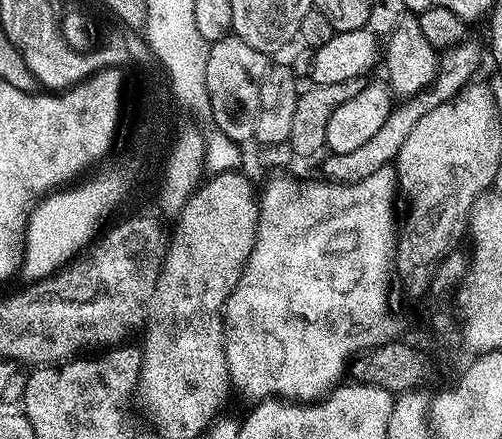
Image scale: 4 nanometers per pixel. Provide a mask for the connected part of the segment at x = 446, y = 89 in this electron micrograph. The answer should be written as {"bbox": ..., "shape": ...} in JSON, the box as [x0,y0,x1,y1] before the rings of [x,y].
{"bbox":[324,40,483,182],"shape":[[[462,40],[440,55],[437,73],[433,75],[432,82],[418,94],[398,101],[393,111],[387,116],[387,120],[383,120],[383,128],[379,128],[379,132],[375,132],[371,140],[366,140],[361,147],[354,148],[352,152],[330,153],[329,159],[325,162],[324,177],[334,182],[358,182],[371,176],[371,172],[377,172],[379,168],[390,165],[396,159],[399,148],[403,148],[403,140],[407,140],[407,135],[414,130],[415,124],[419,124],[419,119],[427,116],[431,108],[439,108],[439,104],[443,104],[449,98],[454,98],[464,86],[474,81],[476,74],[473,73],[481,66],[483,46],[482,43],[480,46],[477,42],[469,41]]]}

